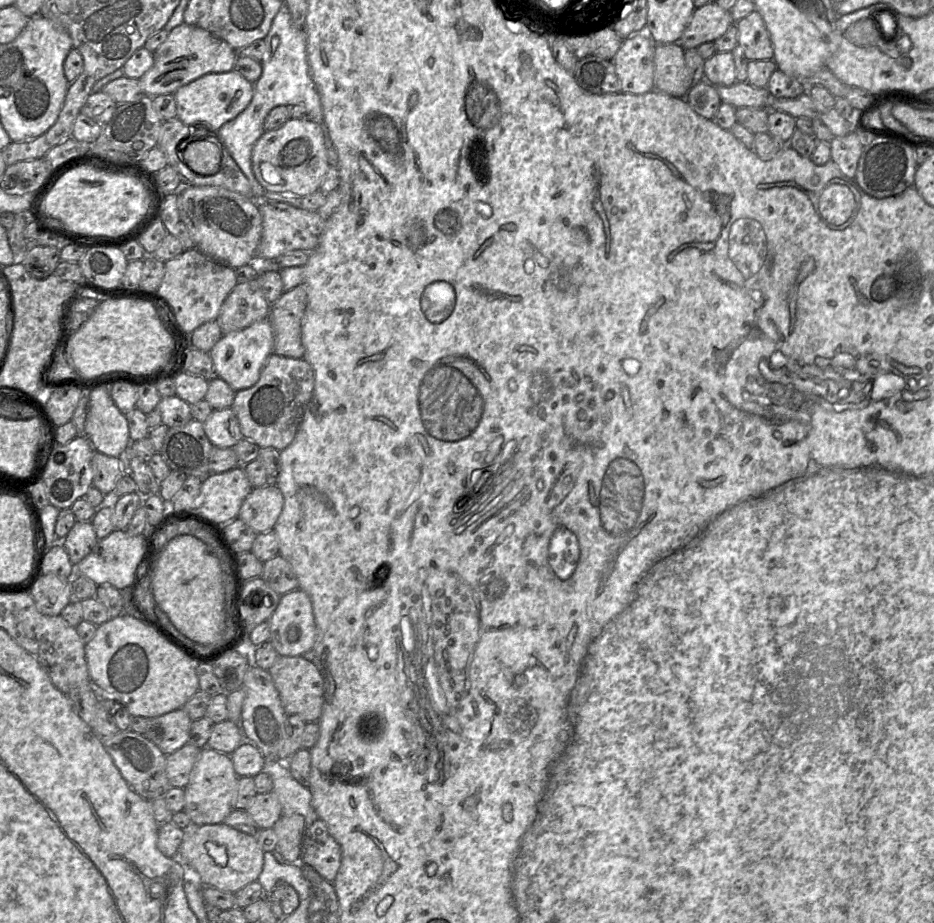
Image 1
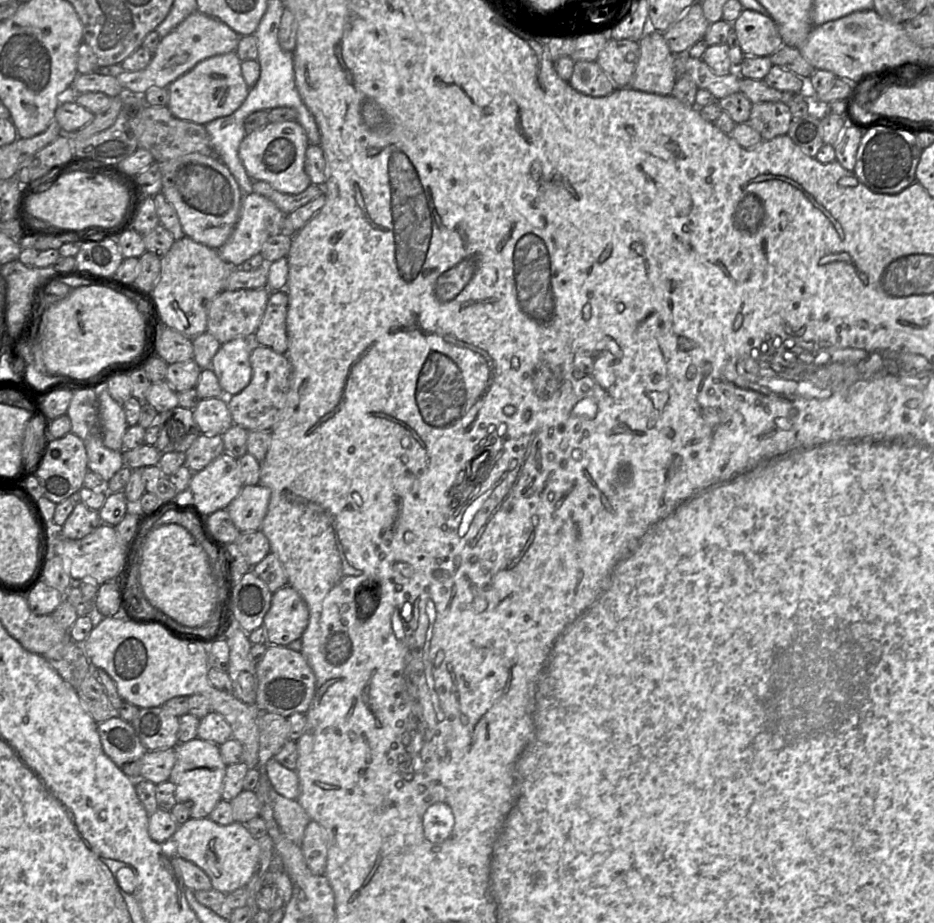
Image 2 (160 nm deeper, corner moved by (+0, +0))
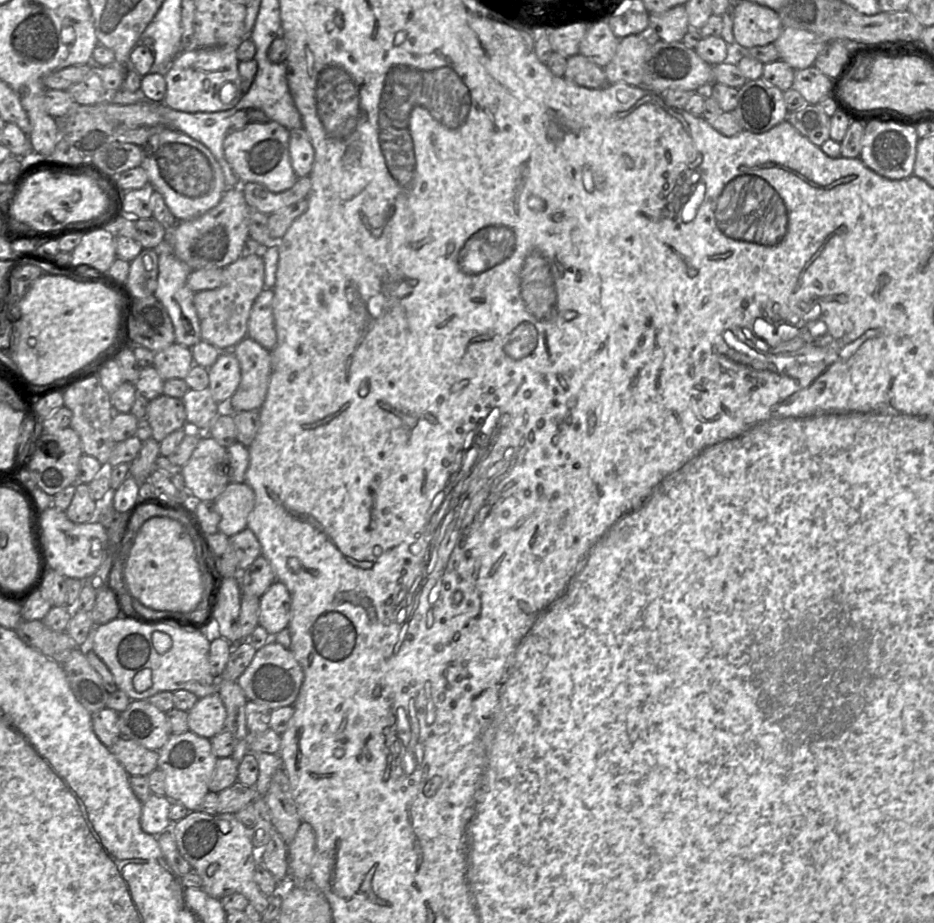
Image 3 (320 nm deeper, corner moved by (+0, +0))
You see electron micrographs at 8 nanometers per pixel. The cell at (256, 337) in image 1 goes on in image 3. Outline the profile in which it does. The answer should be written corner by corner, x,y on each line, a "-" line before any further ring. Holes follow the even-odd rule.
221,351
216,361
208,369
209,385
213,399
226,406
240,383
240,366
231,351

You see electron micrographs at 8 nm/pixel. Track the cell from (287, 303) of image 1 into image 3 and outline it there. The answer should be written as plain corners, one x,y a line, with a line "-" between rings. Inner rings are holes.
263,289
250,311
247,336
271,352
277,343
273,314
273,289

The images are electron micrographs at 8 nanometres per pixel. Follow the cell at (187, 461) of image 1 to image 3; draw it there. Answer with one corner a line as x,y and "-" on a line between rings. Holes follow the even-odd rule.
165,394
150,400
146,419
151,426
152,437
159,443
171,432
188,426
182,399

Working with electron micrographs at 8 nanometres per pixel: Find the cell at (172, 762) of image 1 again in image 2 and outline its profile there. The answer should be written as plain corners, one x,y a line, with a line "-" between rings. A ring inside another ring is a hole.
175,748
147,751
139,760
140,779
155,785
168,780
175,760

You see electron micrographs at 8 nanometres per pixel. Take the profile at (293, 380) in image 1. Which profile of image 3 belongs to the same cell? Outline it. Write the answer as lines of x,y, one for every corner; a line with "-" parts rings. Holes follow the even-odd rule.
248,336
233,347
232,353
238,360
241,378
226,409
231,412
259,410
268,391
271,353

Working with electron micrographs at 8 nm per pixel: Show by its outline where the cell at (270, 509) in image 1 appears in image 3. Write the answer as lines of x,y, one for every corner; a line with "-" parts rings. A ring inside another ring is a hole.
229,482
214,501
220,515
220,532
230,537
247,528
247,519
254,507
255,494
246,482

